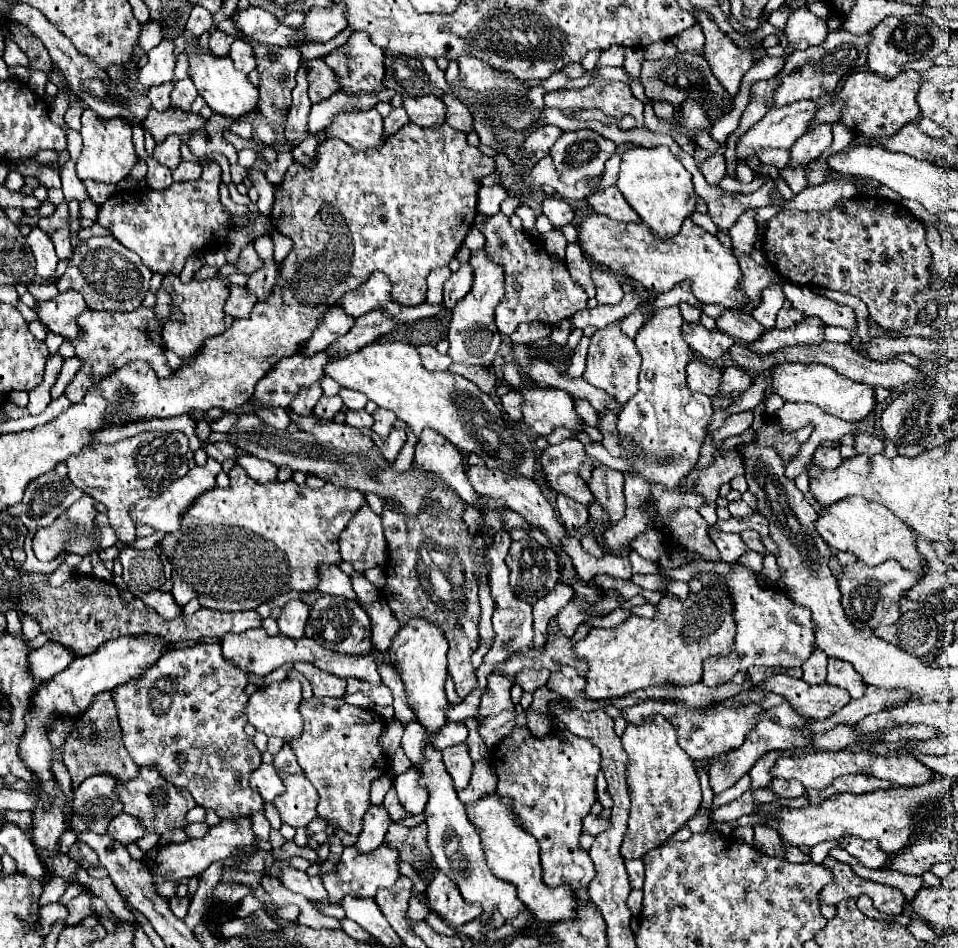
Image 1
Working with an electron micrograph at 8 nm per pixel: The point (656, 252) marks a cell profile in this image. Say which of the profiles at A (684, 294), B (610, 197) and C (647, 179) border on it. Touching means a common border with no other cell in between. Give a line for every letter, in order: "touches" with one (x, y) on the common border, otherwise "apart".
A: touches (690, 289)
B: touches (614, 219)
C: touches (656, 236)

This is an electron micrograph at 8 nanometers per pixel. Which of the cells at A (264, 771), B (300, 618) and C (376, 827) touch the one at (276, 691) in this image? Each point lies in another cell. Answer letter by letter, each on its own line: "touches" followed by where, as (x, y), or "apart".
A: apart
B: apart
C: apart

